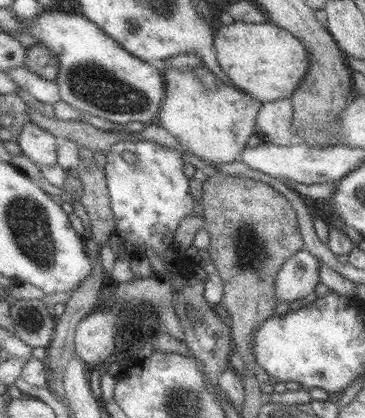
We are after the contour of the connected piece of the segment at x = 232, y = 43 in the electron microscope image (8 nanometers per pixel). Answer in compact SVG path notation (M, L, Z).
M235 20L229 25L217 24L213 28L212 35L213 50L215 50L220 70L225 73L232 85L261 103L275 101L275 99L290 99L290 93L298 86L299 80L306 72L307 52L305 48L293 35L272 25L269 21L267 23L245 23Z

